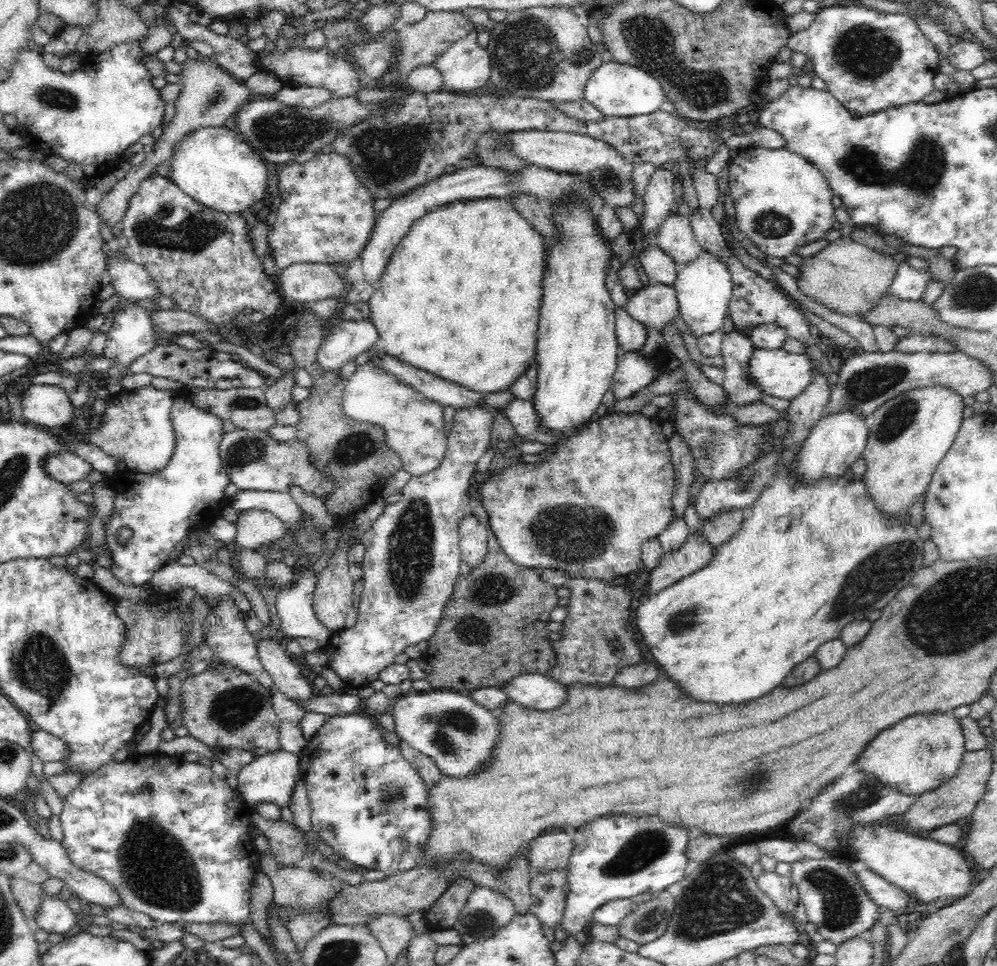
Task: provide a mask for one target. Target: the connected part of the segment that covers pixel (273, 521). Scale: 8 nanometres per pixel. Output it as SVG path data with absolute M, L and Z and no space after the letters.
M258 509L241 512L235 523L233 542L246 550L255 550L261 544L275 542L289 530L283 519Z

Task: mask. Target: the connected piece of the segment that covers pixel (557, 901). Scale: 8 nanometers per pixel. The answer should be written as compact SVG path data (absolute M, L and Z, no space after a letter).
M564 868L550 872L532 873L530 893L533 902L529 911L554 930L555 940L564 943L567 934L559 929L569 892L568 871Z

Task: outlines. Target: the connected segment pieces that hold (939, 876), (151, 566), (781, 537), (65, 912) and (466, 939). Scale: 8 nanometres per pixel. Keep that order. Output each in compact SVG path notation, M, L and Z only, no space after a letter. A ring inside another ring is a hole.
M872 822L857 825L852 832L850 846L856 848L856 856L866 862L872 872L906 891L922 904L932 906L932 909L964 898L972 890L970 886L976 878L974 869L960 849L931 838L918 838L910 831L902 832L890 824L882 826Z
M180 397L175 398L171 411L171 421L175 434L175 449L170 462L160 472L156 472L155 474L142 474L136 473L132 470L124 470L121 474L118 475L118 473L115 473L107 479L110 488L116 492L116 495L109 521L106 522L106 524L103 524L104 532L106 532L104 544L106 544L108 552L111 552L110 558L112 559L112 564L110 564L110 566L112 574L114 574L114 576L126 586L142 586L142 584L148 583L154 574L166 565L166 562L171 558L170 555L176 553L175 548L178 546L178 542L187 538L188 531L193 529L206 529L209 524L212 524L212 521L221 514L221 510L228 506L228 498L224 496L224 489L230 484L231 480L229 479L227 469L223 467L223 461L219 457L219 444L221 443L224 434L222 429L223 420L220 420L220 417L216 417L216 414L208 412L208 409L196 408L196 406L192 405L189 398L184 400L184 398ZM120 528L132 529L132 538L130 538L126 544L120 544L115 537Z
M701 207L693 210L690 214L691 227L696 241L698 241L698 244L700 244L704 251L708 251L710 255L716 255L720 262L724 262L728 266L729 272L732 274L732 298L729 302L727 315L733 320L735 328L740 330L740 332L750 330L759 324L777 324L777 326L785 328L788 337L803 341L803 344L805 344L805 353L819 366L818 374L811 380L811 383L800 396L796 396L796 398L790 400L790 406L786 410L784 418L784 448L781 449L780 462L776 466L776 472L773 473L770 483L760 492L760 496L757 497L756 502L751 506L752 516L743 520L740 530L734 536L731 536L730 540L727 540L719 547L715 547L712 560L702 570L698 570L698 572L690 574L690 576L685 576L682 580L672 584L672 586L668 586L664 590L646 597L644 602L636 608L636 631L640 633L640 639L644 641L644 647L648 649L648 660L656 662L668 680L676 680L676 684L680 684L680 688L684 688L684 692L688 692L688 696L692 696L692 700L708 700L708 702L714 702L714 704L744 704L744 702L752 702L752 700L756 700L760 696L764 696L766 692L772 692L772 688L778 688L778 684L788 676L788 672L792 672L790 668L794 668L796 664L804 662L804 658L810 658L816 652L816 648L820 648L824 642L841 636L840 630L843 630L844 626L847 626L850 622L854 622L854 620L858 620L858 618L862 620L866 616L866 612L885 608L886 604L889 604L890 600L896 596L896 593L900 592L898 588L904 588L912 580L915 572L922 568L924 541L918 536L918 528L910 525L910 516L907 513L901 513L900 516L887 516L887 513L879 510L878 505L875 504L875 500L871 499L867 491L866 480L863 480L863 477L854 476L852 479L846 479L843 476L838 476L825 477L824 480L804 481L799 480L799 476L795 476L795 456L799 455L799 448L803 447L803 444L806 443L811 428L815 427L816 423L824 416L826 404L828 404L830 396L825 355L822 352L822 348L818 347L817 341L814 341L814 336L810 334L810 324L806 321L803 313L800 313L798 309L791 305L788 299L774 287L772 282L760 277L756 272L748 270L736 256L731 256L731 249L727 248L723 232L721 231L722 226L714 219L710 211Z
M46 895L33 922L37 924L37 929L45 930L49 934L64 935L76 924L76 914L59 896Z
M476 887L468 895L453 928L462 939L462 946L488 940L494 932L508 924L515 914L513 902L494 889Z

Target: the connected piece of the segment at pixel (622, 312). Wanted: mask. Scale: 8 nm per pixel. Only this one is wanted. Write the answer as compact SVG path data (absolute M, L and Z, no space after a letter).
M624 307L615 308L615 333L618 344L624 351L637 351L643 348L647 339L645 324L634 320Z

